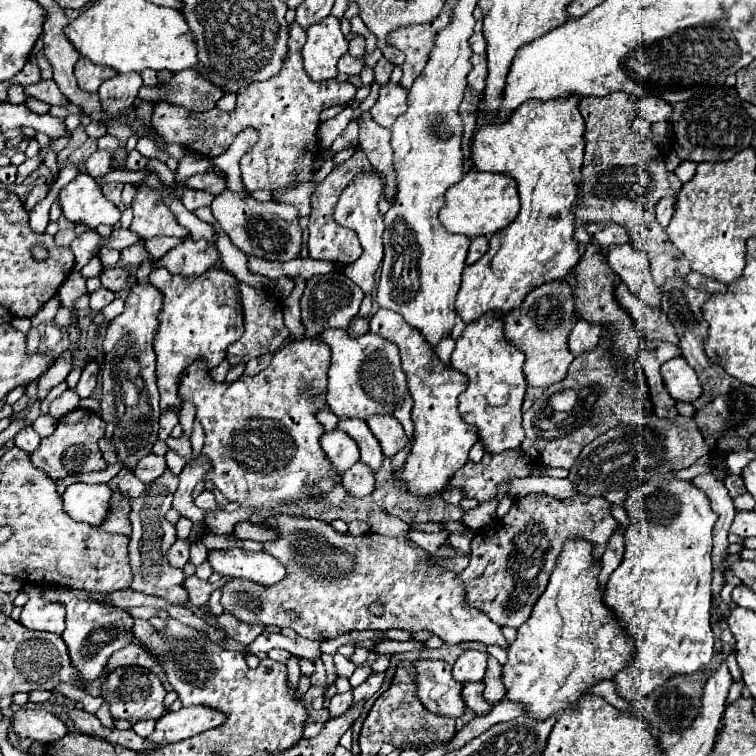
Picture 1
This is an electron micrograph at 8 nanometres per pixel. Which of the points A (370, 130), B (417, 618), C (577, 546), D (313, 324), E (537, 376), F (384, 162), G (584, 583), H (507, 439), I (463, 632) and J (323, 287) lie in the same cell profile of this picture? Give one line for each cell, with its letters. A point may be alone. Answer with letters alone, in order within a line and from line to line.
A F
B I
C G
D J
E
H

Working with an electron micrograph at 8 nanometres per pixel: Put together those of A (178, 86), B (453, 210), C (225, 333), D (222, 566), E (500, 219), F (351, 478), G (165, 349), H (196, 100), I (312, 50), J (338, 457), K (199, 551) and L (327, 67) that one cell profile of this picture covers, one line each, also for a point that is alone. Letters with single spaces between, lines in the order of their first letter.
A H
B E
C G
D
F
I L
J
K

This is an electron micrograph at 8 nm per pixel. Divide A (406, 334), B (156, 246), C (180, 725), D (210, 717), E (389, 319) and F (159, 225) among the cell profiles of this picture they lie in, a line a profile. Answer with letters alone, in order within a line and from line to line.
A E
B
C D
F

